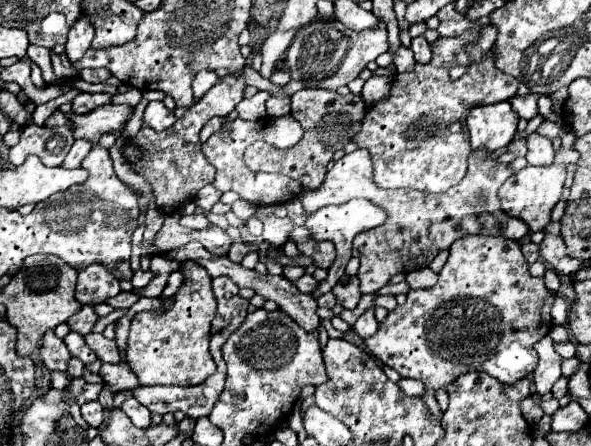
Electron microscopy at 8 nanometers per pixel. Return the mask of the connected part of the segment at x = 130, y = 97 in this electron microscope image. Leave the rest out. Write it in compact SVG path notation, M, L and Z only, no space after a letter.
M130 86L126 93L118 93L113 96L111 102L113 104L130 104L136 107L142 99L142 91Z

